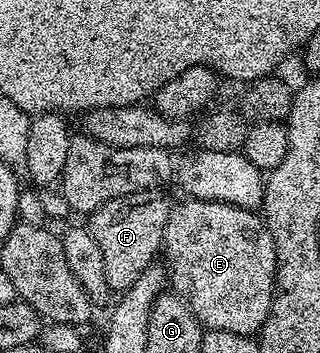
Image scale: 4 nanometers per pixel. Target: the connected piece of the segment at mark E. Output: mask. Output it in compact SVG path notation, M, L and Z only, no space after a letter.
M184 199L184 204L176 203L172 207L169 218L165 222L165 230L163 231L163 246L161 249L162 259L167 259L165 263L165 272L169 277L169 284L173 287L174 295L180 296L185 300L191 308L191 312L199 319L200 324L207 330L229 330L233 334L241 334L242 336L255 336L262 329L263 324L267 320L267 316L271 312L271 300L275 297L275 263L277 262L277 254L273 246L273 238L269 234L267 225L262 215L256 214L249 208L238 208L235 205L223 204L221 201L205 201Z

